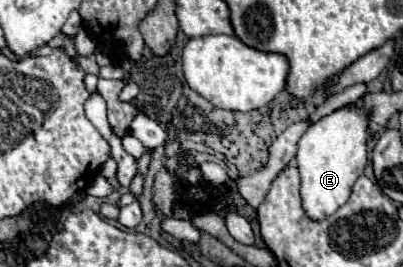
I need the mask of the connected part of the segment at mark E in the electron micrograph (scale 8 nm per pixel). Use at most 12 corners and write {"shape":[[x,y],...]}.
{"shape":[[344,105],[298,143],[302,209],[334,215],[364,173],[368,119]]}

